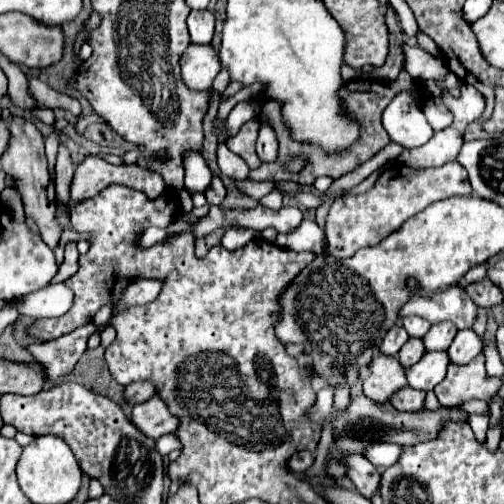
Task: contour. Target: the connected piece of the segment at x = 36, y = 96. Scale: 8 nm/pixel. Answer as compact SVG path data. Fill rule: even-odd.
M26 75L26 79L28 79L28 95L36 101L36 107L38 107L38 109L64 107L64 109L72 111L74 115L80 115L82 105L78 103L78 99L72 99L72 97L66 97L66 95L54 91L52 87L48 87L48 85L46 85L42 79L38 79L38 77Z

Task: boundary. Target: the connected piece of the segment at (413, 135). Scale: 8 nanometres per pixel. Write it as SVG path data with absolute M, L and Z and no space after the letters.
M400 93L382 115L384 129L390 139L404 149L422 147L432 137L432 127L428 125L424 113L412 105L410 93Z

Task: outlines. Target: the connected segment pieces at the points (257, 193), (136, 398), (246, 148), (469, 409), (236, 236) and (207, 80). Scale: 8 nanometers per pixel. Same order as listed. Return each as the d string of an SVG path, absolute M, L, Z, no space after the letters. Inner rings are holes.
M248 179L236 181L236 187L240 191L244 191L246 195L250 195L252 199L256 199L256 201L260 201L264 195L268 195L272 191L278 191L276 183L254 183L254 181L248 181Z
M138 381L138 383L130 383L128 387L126 387L126 393L124 393L124 397L126 397L126 401L130 403L130 405L136 405L136 403L144 403L146 399L150 399L150 397L154 397L154 385L152 383L146 383L146 381Z
M252 119L246 125L242 125L238 135L226 139L228 149L232 153L236 153L238 157L242 157L250 169L256 169L260 165L260 159L258 159L256 149L254 149L256 137L258 137L258 127L260 127L260 123L256 119Z
M468 401L468 403L460 405L460 409L464 409L470 415L488 415L490 413L486 401Z
M226 229L226 233L222 235L222 247L226 249L238 249L238 247L244 247L246 243L250 242L250 239L255 239L256 232L250 229Z
M190 45L182 59L182 77L184 83L194 91L204 91L212 87L214 77L220 73L222 65L218 63L218 53L212 45Z

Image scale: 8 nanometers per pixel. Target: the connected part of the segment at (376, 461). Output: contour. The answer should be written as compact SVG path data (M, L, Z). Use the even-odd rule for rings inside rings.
M370 443L366 447L364 455L366 455L366 459L372 465L376 465L380 469L388 469L388 467L392 467L400 459L402 451L404 451L402 447L392 445L392 443Z

